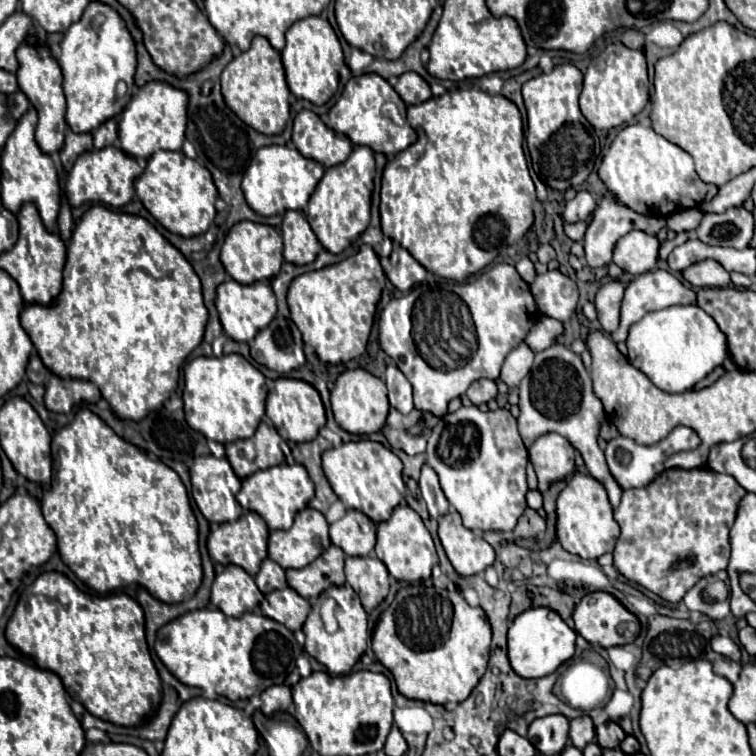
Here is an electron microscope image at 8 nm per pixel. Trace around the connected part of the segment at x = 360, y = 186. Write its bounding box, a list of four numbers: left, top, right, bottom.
[307,145,375,253]

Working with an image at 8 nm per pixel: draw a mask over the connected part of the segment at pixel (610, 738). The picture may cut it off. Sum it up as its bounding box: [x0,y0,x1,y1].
[597,721,625,749]

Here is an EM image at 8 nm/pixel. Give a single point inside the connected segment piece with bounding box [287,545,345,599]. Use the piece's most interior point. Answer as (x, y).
(327, 569)

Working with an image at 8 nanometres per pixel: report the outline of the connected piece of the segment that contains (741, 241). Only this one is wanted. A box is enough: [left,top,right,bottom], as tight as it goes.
[697,207,753,249]

